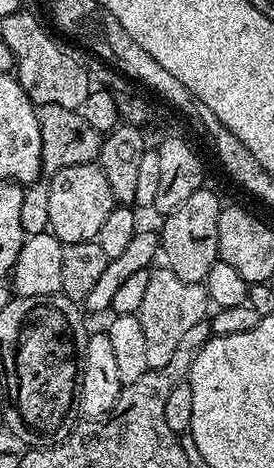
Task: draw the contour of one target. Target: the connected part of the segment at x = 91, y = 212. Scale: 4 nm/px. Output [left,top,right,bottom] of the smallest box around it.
[46,162,114,244]

